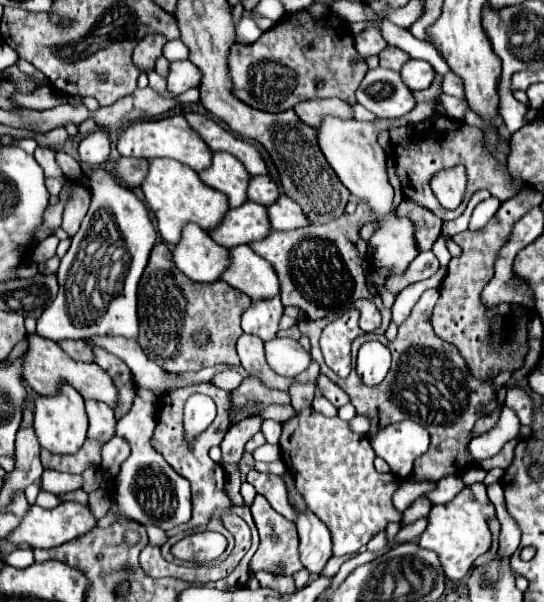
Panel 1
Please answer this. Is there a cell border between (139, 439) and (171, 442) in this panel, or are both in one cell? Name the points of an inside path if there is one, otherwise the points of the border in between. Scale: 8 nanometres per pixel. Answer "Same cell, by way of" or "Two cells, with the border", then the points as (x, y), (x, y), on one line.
Two cells, with the border (160, 407), (158, 415), (156, 415), (156, 426), (150, 443), (175, 472), (178, 472), (190, 482), (192, 516), (189, 520)

